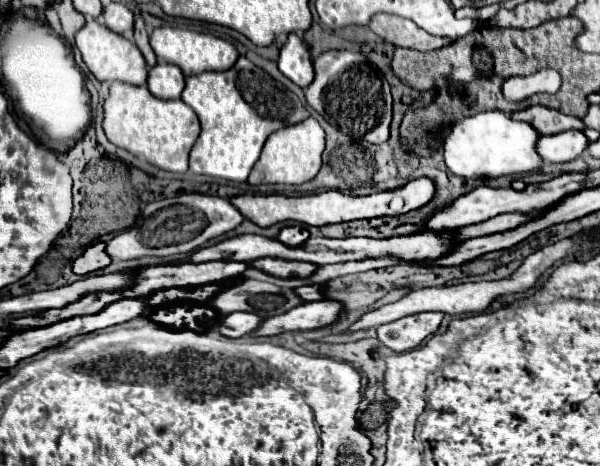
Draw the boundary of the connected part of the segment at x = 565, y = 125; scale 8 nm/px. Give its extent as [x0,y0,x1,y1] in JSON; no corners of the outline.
[510,111,584,135]

